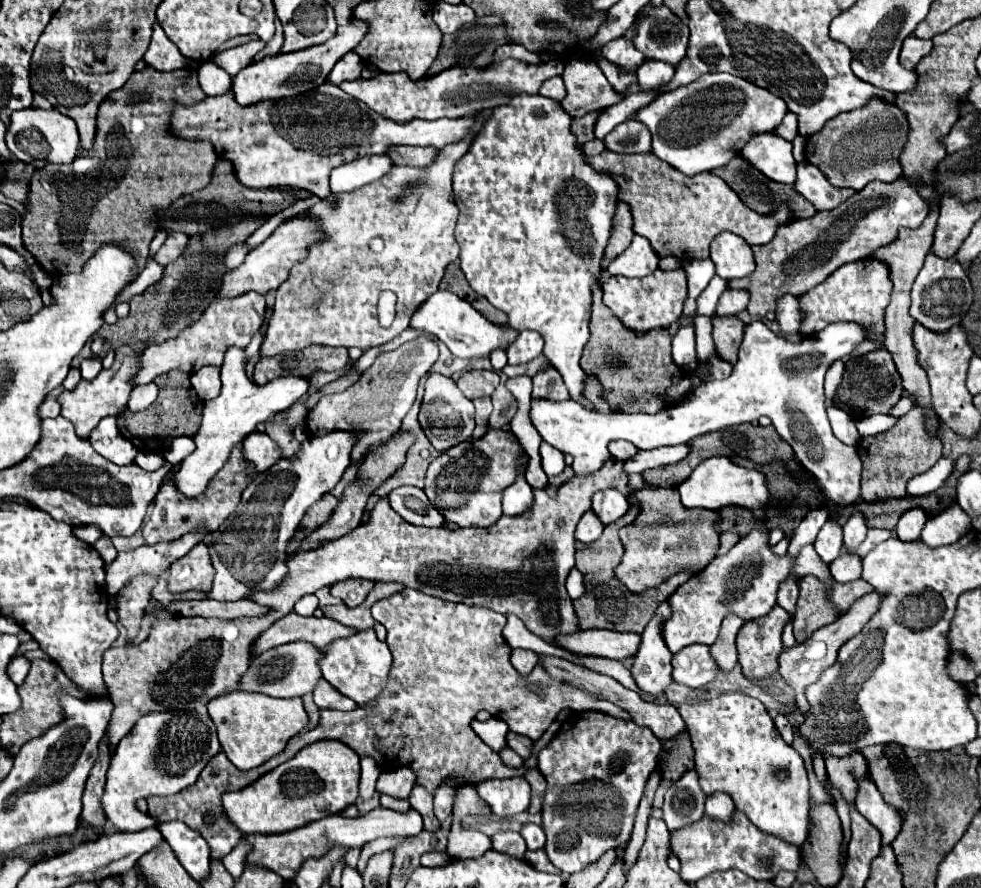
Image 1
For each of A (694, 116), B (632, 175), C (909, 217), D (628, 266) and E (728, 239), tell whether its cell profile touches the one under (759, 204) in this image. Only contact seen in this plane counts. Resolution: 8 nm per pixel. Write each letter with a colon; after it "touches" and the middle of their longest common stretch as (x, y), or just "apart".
A: touches (726, 163)
B: touches (746, 205)
C: touches (806, 217)
D: apart
E: apart

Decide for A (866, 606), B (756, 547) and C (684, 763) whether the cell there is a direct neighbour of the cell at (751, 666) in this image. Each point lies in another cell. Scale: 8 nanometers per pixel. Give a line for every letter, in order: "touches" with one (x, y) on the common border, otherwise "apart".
A: touches (778, 659)
B: touches (764, 615)
C: apart

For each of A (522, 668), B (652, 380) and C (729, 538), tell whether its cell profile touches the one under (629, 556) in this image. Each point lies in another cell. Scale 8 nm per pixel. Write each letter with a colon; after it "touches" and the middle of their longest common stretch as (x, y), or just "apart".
A: apart
B: apart
C: touches (719, 544)

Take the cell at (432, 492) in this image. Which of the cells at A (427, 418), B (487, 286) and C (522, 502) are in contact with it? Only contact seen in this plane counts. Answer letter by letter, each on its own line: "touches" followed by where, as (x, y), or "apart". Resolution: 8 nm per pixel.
A: touches (456, 444)
B: apart
C: touches (510, 485)

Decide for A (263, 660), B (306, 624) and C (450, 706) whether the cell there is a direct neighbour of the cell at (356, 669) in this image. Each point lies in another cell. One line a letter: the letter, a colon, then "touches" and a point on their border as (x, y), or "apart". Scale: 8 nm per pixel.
A: touches (319, 666)
B: touches (341, 638)
C: touches (388, 676)

